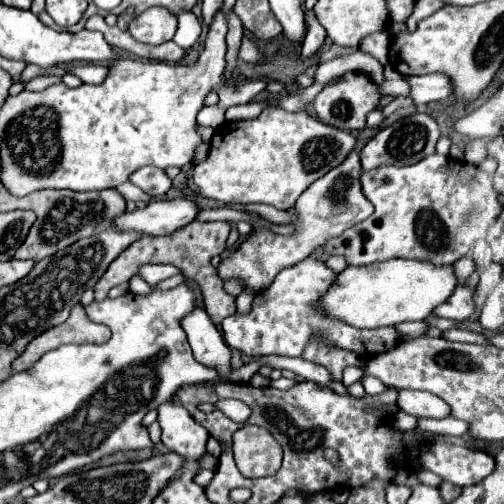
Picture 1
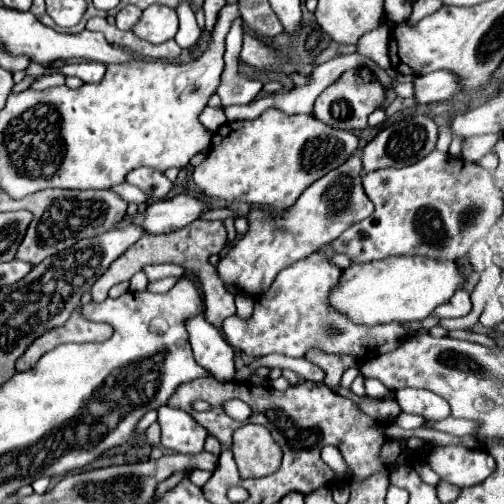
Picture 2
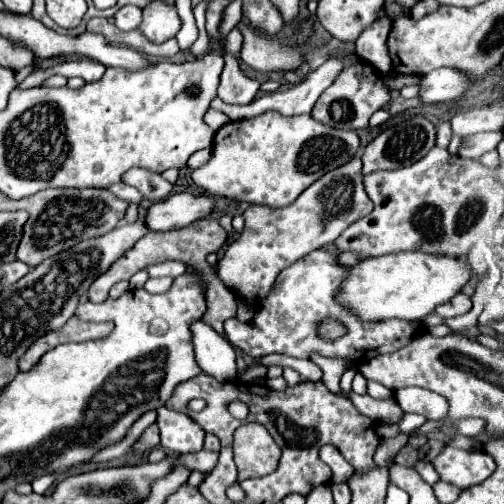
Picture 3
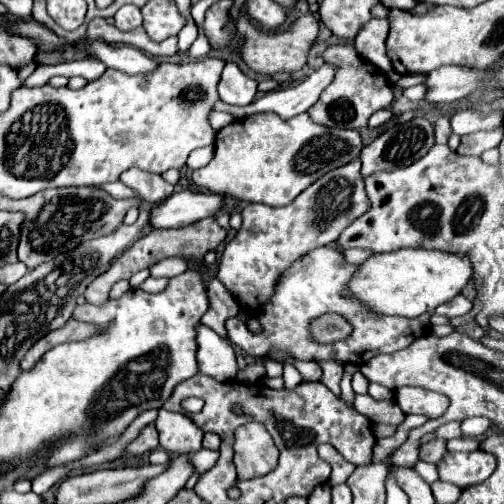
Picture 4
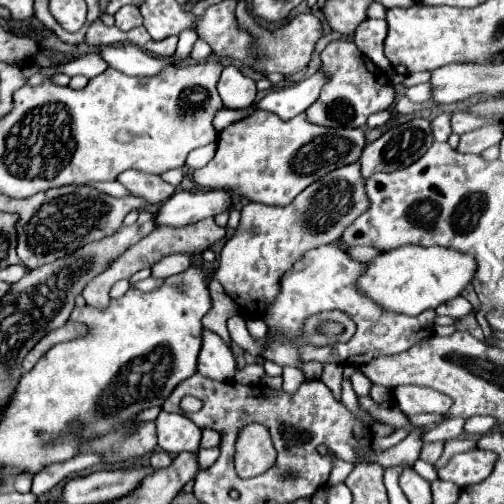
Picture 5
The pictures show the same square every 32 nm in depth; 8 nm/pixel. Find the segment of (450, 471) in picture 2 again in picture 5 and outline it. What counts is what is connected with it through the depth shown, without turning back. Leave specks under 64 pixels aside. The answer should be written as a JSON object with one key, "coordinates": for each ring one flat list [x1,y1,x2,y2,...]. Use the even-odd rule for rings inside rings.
{"coordinates":[[474,448,468,452,460,452,460,454,454,454,444,468,440,468,438,476,442,480,450,480,460,488,464,488,486,480,486,476,494,470,496,458,498,456,492,450]]}

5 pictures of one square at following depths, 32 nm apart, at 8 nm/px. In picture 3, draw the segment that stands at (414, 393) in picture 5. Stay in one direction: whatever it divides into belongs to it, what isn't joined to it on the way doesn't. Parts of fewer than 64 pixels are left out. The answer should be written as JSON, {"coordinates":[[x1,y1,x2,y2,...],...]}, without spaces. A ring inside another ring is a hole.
{"coordinates":[[400,388,396,390,396,402,404,412,421,414,427,420,440,420,447,416,449,410,444,396,424,388]]}

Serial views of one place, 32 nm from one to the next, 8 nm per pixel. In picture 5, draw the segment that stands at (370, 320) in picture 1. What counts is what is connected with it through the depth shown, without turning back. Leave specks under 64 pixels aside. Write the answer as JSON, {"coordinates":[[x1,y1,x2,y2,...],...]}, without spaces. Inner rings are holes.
{"coordinates":[[408,244,392,252,382,252,372,262,368,262,368,270,358,278,358,288,386,310,418,316,420,312,436,308,446,300,458,296,472,282,476,268,476,258,470,252,456,252,454,248,440,246,424,248,420,244]]}

